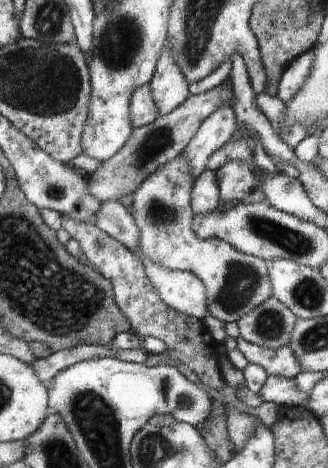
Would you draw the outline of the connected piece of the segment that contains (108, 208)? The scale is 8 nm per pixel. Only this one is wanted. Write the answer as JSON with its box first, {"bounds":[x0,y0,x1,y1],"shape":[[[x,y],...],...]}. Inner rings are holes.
{"bounds":[96,201,140,256],"shape":[[[116,201],[102,203],[100,212],[96,214],[96,226],[115,238],[120,244],[128,246],[138,256],[138,239],[140,230],[132,215]]]}

